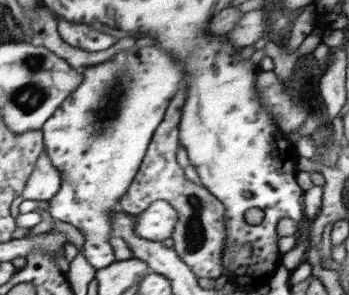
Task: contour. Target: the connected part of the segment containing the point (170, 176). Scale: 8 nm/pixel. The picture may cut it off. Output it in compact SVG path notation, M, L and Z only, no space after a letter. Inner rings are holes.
M184 82L169 105L164 123L157 128L156 135L149 144L148 154L140 166L140 171L137 172L136 179L133 180L125 197L122 197L120 203L117 204L116 212L123 211L131 216L137 216L158 201L165 200L173 204L173 208L177 208L177 212L181 214L180 222L177 223L172 236L173 247L197 276L215 279L222 273L222 258L225 242L228 240L228 230L225 229L224 220L225 208L202 185L191 182L191 179L185 176L185 170L179 166L179 160L177 160L177 150L181 146L180 127L184 119L188 91L188 82Z

